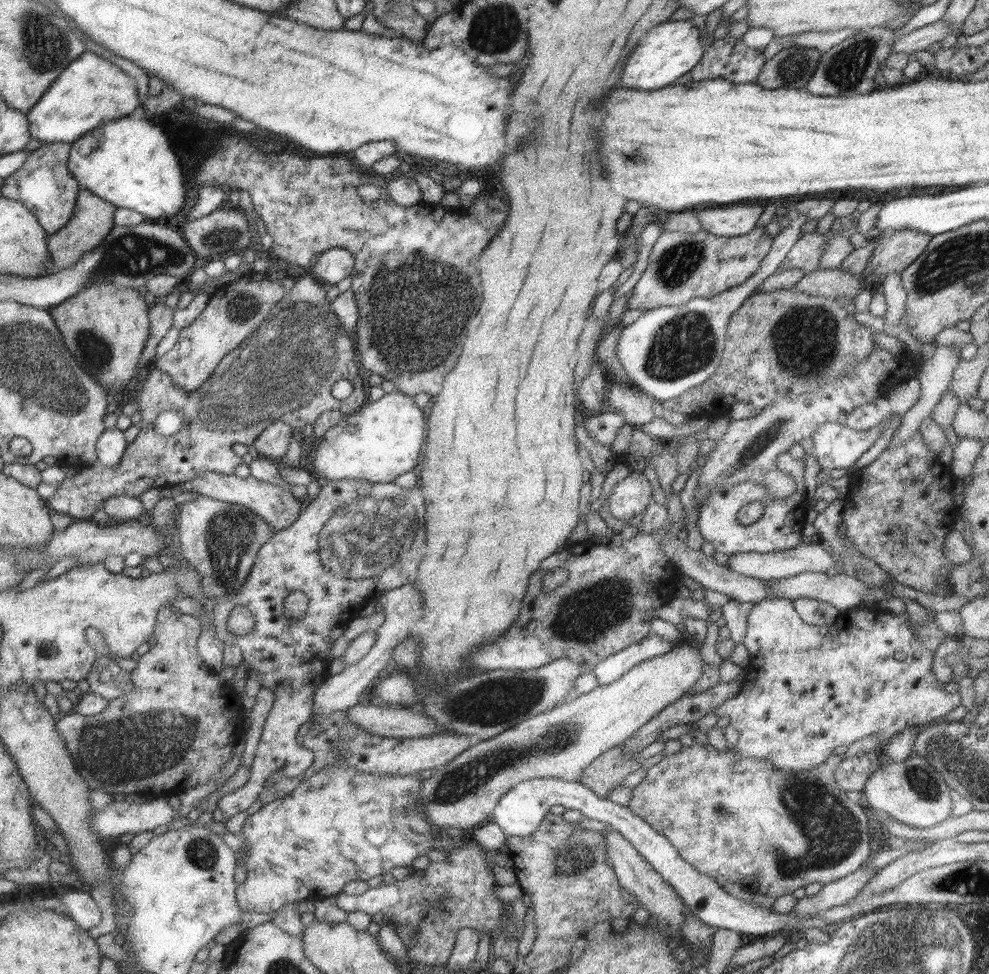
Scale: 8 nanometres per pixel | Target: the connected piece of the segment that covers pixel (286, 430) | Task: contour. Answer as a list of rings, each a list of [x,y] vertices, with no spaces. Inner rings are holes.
[[[276,420],[259,433],[252,442],[250,450],[255,455],[267,457],[273,461],[279,460],[284,456],[293,436],[293,429],[287,423]]]

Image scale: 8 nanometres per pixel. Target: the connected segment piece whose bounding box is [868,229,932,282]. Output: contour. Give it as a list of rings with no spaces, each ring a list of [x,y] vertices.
[[[899,229],[892,233],[885,232],[882,239],[873,247],[870,281],[885,273],[900,273],[908,264],[915,261],[926,247],[931,235],[913,229]]]

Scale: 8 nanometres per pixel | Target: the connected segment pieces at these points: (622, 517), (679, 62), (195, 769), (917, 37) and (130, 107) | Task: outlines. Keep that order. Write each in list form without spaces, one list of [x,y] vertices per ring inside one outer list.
[[[630,469],[629,474],[619,480],[607,497],[606,504],[611,516],[620,521],[629,521],[644,513],[652,501],[652,487],[643,473]]]
[[[669,20],[651,28],[637,44],[635,52],[627,58],[621,74],[621,86],[639,90],[659,90],[673,85],[678,78],[689,73],[700,61],[703,54],[703,34],[687,20]]]
[[[168,604],[167,607],[161,608],[156,613],[156,626],[154,627],[152,635],[155,637],[155,644],[149,646],[148,651],[138,656],[135,661],[134,667],[128,670],[133,689],[129,692],[123,693],[121,696],[107,700],[107,704],[103,710],[98,713],[85,716],[75,712],[66,712],[60,714],[56,719],[56,731],[62,736],[63,742],[73,759],[73,766],[78,770],[78,774],[83,777],[87,786],[92,790],[102,790],[113,794],[127,795],[131,792],[139,794],[143,797],[149,798],[162,798],[163,796],[170,796],[173,794],[179,795],[183,792],[184,788],[193,788],[199,784],[205,784],[207,780],[211,780],[212,776],[219,773],[219,769],[227,763],[231,758],[234,746],[238,739],[243,736],[245,732],[245,717],[246,712],[243,711],[241,703],[234,689],[219,682],[216,679],[217,672],[209,668],[196,654],[195,643],[196,639],[200,636],[201,625],[196,616],[181,613],[176,605]]]
[[[937,20],[935,23],[911,30],[907,35],[895,41],[891,47],[891,54],[904,53],[912,57],[913,54],[926,50],[929,45],[935,42],[940,43],[951,31],[953,28],[947,22]]]
[[[83,52],[73,60],[26,112],[29,139],[39,143],[73,143],[92,128],[139,111],[136,82],[111,62]]]

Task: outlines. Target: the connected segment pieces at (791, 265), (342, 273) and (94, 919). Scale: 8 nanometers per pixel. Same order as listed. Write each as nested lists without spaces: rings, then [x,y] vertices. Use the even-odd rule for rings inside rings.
[[[802,233],[787,252],[778,271],[799,269],[807,274],[817,270],[816,264],[822,253],[823,245],[824,238],[821,234]]]
[[[328,248],[323,251],[311,267],[317,279],[329,285],[337,285],[354,269],[353,255],[342,248]]]
[[[69,891],[58,899],[63,903],[68,916],[82,929],[90,932],[102,921],[102,912],[89,891]]]

